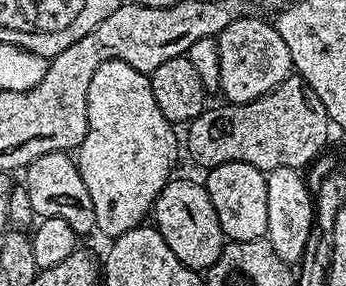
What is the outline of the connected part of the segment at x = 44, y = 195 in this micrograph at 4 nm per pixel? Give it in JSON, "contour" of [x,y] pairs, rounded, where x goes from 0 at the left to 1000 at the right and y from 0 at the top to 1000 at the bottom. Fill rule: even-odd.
{"contour":[[[202,531],[124,535],[124,549],[101,549],[101,563],[78,573],[66,608],[66,647],[78,661],[78,689],[90,689],[98,755],[121,766],[171,759],[194,773],[194,787],[205,787],[228,829],[272,818],[280,790],[275,717],[263,717],[263,675],[251,675],[251,647],[240,647],[220,552]]]}

